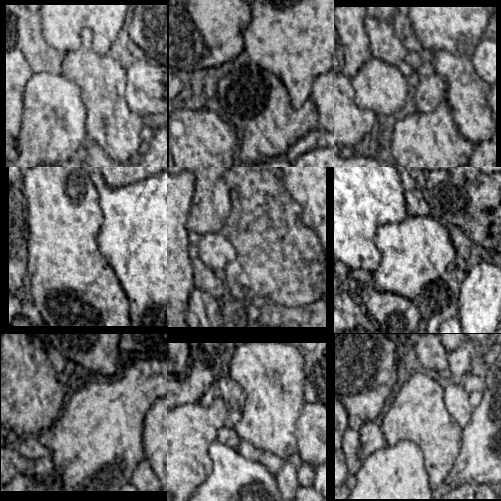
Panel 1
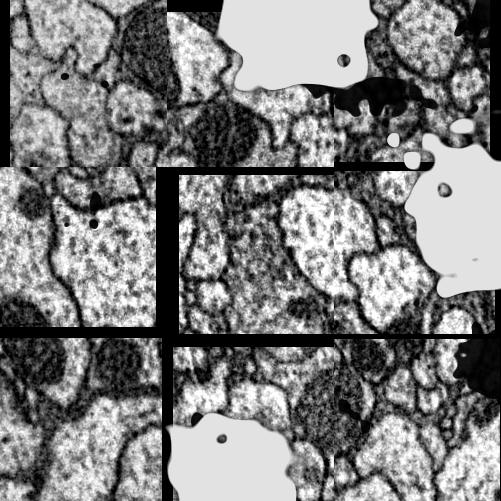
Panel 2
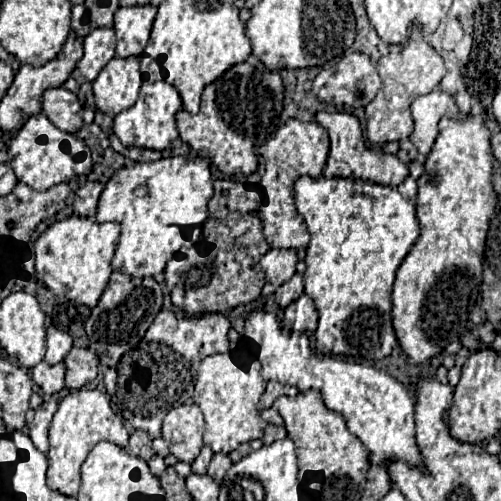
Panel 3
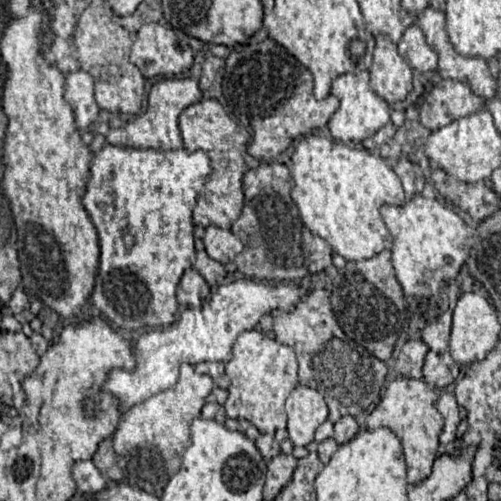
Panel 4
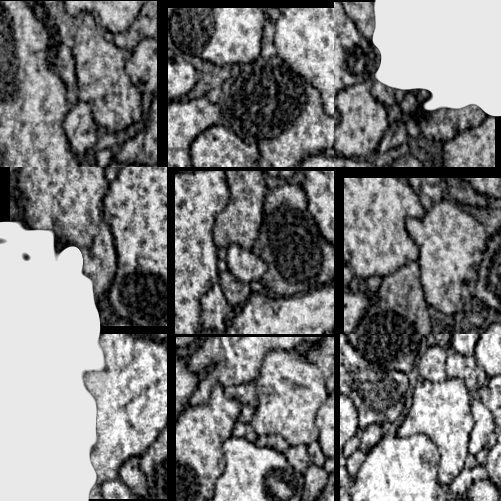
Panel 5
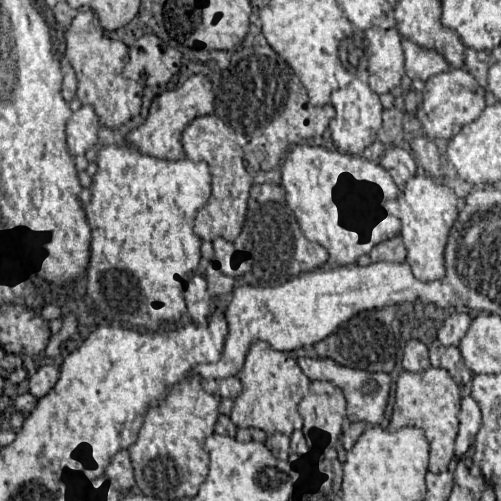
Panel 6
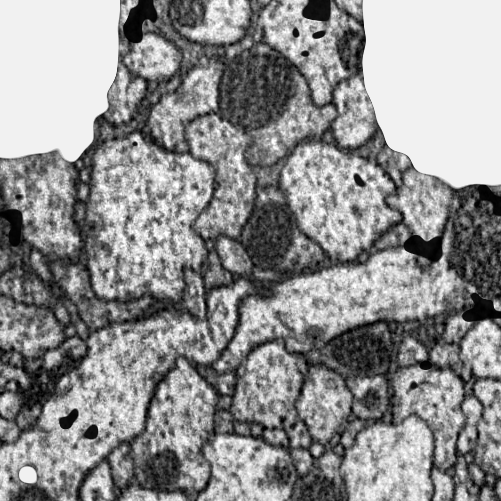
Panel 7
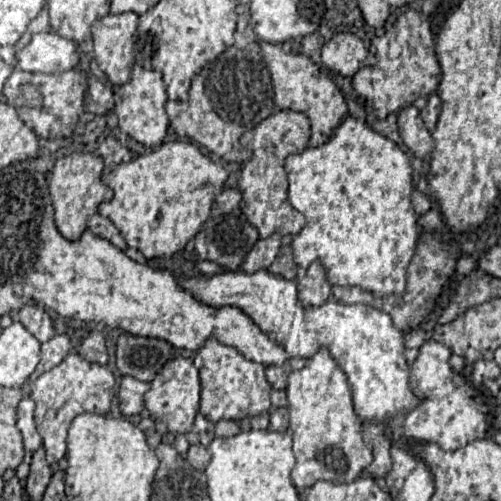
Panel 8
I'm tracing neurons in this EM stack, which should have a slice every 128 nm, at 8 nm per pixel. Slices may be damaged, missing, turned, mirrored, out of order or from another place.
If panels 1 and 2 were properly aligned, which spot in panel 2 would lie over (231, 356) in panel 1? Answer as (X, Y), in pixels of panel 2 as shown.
(219, 395)

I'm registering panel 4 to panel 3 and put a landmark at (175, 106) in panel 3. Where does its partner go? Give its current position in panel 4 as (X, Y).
(332, 94)

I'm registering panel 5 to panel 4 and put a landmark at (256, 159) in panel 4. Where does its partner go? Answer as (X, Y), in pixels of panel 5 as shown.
(272, 179)

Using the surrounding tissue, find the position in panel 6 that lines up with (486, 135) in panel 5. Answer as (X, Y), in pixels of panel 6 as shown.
(480, 130)

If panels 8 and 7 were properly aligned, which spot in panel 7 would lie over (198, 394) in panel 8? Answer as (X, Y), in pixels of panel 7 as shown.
(302, 394)

